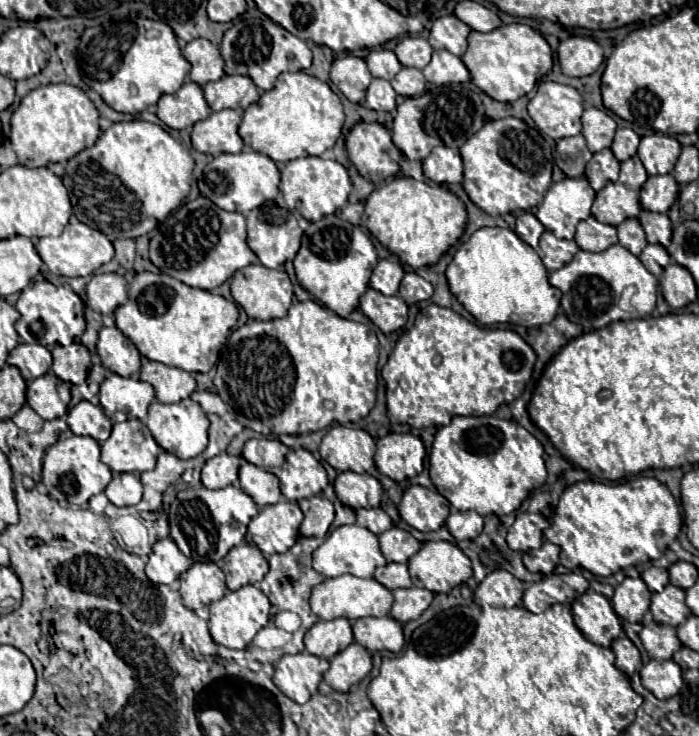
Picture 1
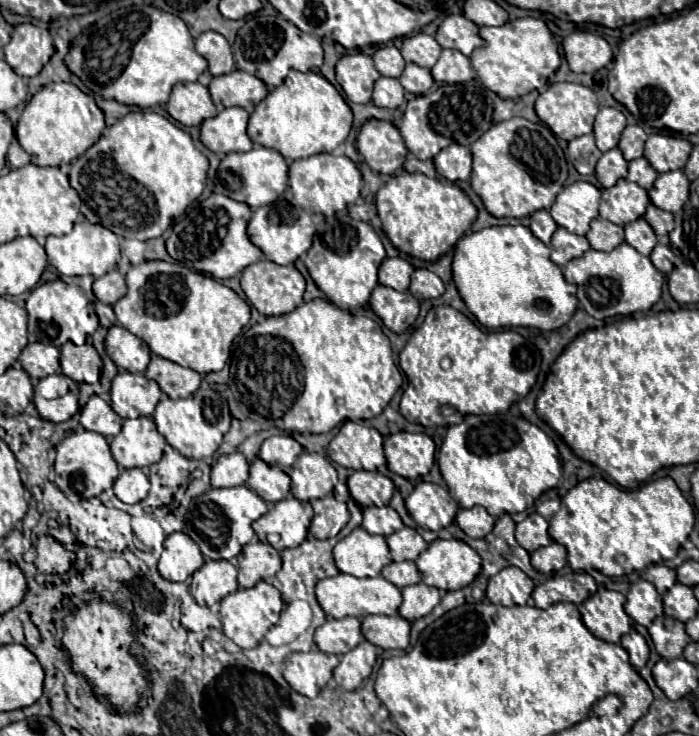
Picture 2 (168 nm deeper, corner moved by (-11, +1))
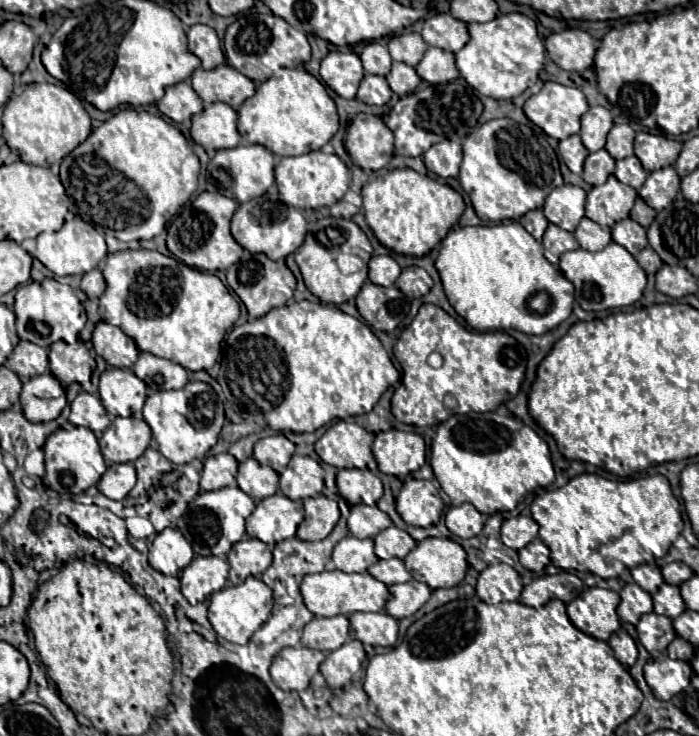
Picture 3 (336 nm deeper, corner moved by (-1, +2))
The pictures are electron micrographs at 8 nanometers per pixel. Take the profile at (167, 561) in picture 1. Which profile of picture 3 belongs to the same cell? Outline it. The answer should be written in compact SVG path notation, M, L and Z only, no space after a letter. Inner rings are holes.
M166 528L160 534L156 534L148 562L154 570L166 574L166 576L178 576L192 560L194 552L190 542L182 536L176 528Z

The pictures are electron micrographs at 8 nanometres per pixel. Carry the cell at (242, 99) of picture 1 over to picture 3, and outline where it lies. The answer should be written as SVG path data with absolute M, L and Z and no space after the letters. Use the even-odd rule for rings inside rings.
M222 64L214 70L196 68L190 82L204 102L226 102L234 110L238 110L240 104L256 90L250 78L238 74L238 70L228 64Z

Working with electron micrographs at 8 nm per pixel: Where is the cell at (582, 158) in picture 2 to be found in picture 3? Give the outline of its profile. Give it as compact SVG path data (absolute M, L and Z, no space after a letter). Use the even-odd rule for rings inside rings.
M574 134L574 136L570 136L570 138L566 138L566 140L560 142L560 156L562 156L564 164L566 164L574 174L582 174L582 164L584 164L584 160L586 160L586 156L588 156L588 150L586 150L586 146L582 144L580 136Z

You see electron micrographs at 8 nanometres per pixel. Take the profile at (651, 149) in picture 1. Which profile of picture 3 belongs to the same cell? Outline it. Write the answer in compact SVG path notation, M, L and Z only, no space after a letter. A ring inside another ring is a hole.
M640 132L636 134L634 140L634 154L638 156L638 160L648 172L654 172L664 166L672 166L680 150L682 150L680 142L650 132Z

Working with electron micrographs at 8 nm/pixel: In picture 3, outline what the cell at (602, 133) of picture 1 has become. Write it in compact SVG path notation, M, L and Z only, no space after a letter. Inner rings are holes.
M592 106L584 116L582 116L582 142L590 152L596 152L604 148L606 136L612 128L612 114L604 106Z

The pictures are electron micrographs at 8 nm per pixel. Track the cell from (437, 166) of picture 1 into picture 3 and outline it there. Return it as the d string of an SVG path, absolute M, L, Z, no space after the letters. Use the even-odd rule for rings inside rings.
M447 138L443 142L434 144L422 158L424 158L426 168L432 174L442 176L442 178L448 178L448 176L456 178L460 162L462 162L462 146L459 140L445 141Z

